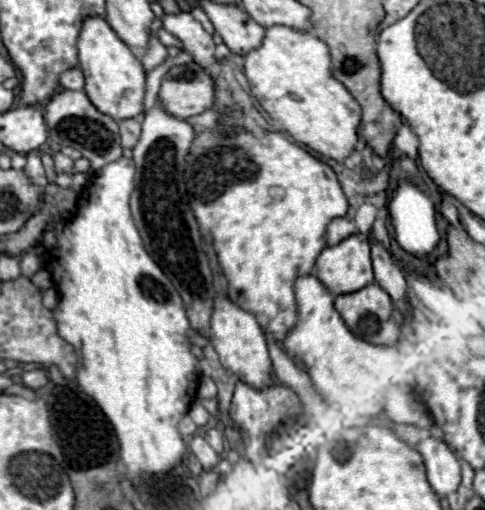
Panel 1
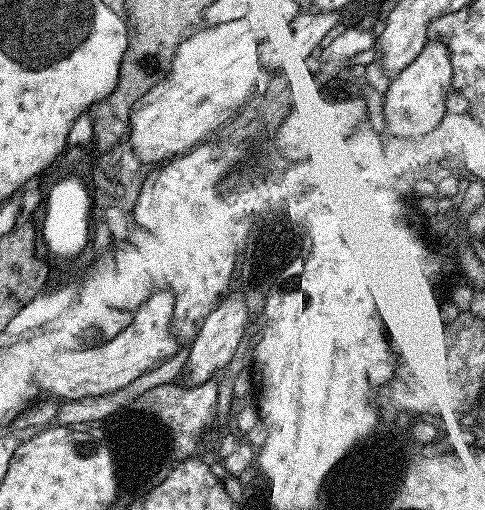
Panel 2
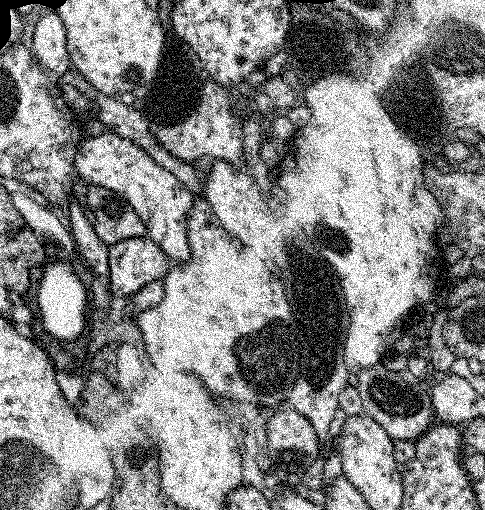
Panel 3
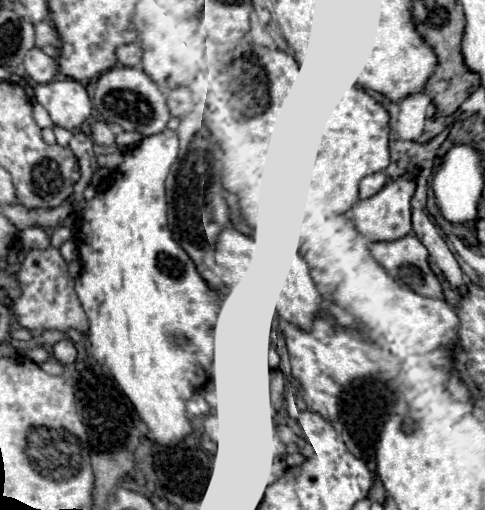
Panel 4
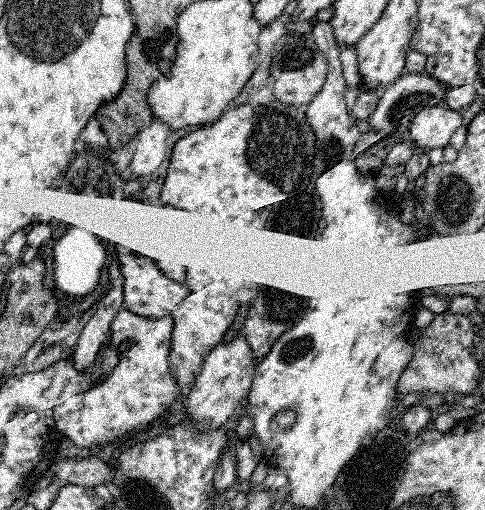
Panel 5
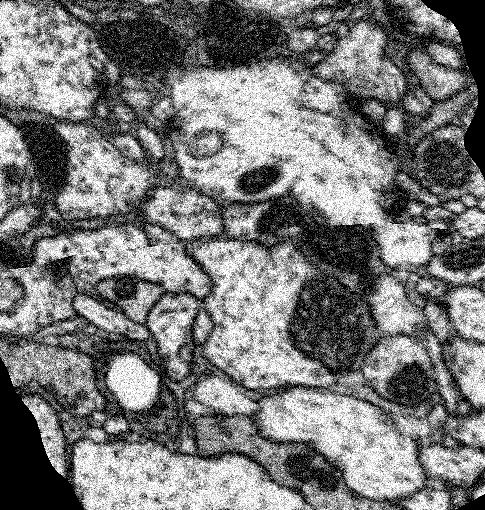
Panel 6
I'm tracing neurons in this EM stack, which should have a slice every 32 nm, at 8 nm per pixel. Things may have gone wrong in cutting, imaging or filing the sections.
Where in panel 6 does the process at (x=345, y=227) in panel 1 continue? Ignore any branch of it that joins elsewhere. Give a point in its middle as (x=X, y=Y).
(x=201, y=328)

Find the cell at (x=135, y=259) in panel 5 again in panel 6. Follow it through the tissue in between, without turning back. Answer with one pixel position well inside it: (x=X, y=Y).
(x=171, y=320)

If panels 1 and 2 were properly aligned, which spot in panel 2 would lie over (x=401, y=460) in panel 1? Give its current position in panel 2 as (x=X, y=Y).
(x=32, y=453)

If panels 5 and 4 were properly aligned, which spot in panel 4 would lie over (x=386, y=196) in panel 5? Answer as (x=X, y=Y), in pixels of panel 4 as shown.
(x=109, y=173)

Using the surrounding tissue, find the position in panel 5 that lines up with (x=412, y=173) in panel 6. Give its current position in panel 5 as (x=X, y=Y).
(x=421, y=217)

